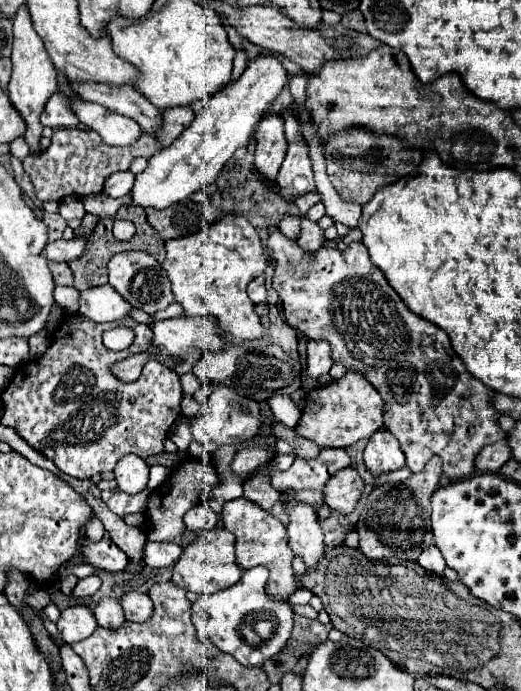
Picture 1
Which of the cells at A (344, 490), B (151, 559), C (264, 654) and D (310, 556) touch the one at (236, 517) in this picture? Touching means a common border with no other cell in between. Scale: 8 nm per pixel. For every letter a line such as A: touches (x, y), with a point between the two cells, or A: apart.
A: apart
B: apart
C: touches (266, 582)
D: touches (288, 541)

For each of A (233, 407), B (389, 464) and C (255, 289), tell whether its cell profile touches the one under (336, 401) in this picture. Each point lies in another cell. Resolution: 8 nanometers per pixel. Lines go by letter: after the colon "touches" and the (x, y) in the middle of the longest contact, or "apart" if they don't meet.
A: apart
B: touches (374, 432)
C: apart

